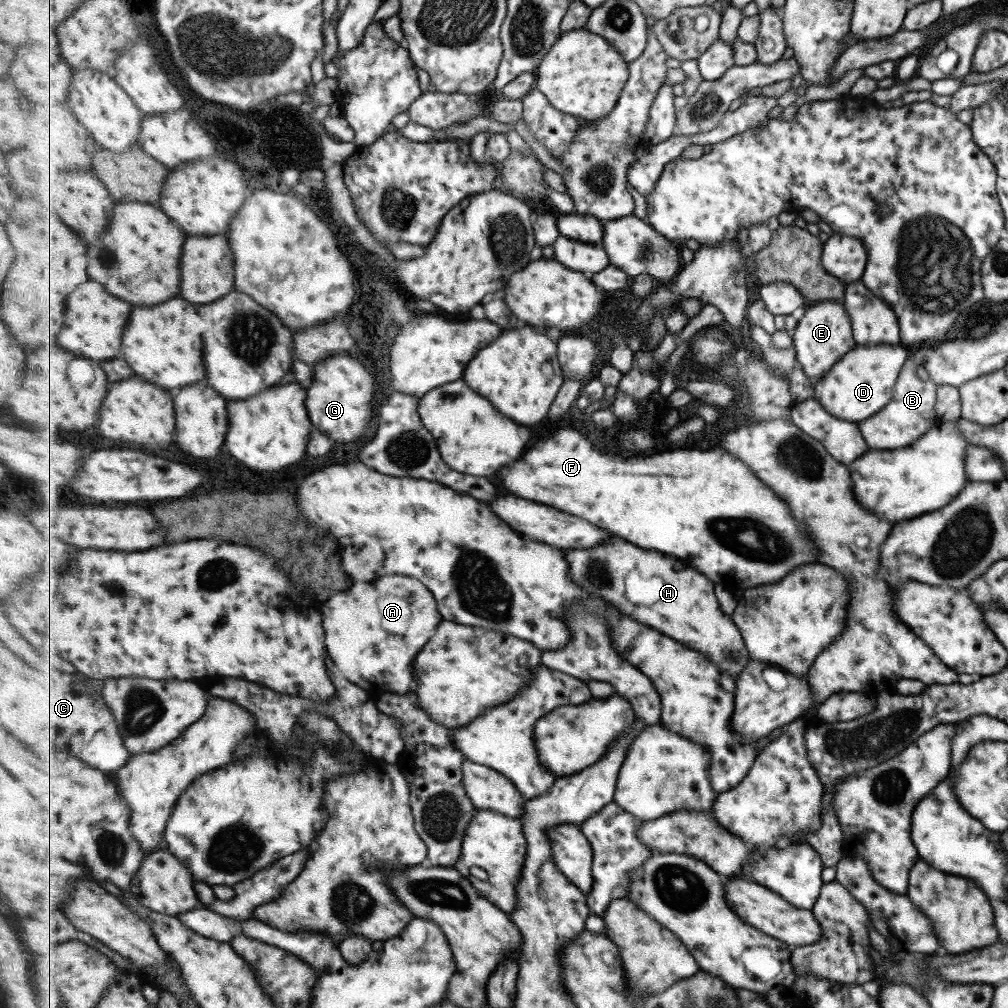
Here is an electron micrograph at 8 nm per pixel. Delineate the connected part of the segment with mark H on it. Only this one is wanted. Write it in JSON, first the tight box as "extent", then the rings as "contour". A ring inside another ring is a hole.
{"extent":[567,538,752,676],"contour":[[[617,538],[611,544],[601,544],[597,548],[569,550],[567,560],[571,564],[571,576],[587,592],[599,592],[597,596],[603,596],[607,602],[621,608],[627,616],[631,616],[647,626],[659,628],[667,636],[685,644],[687,648],[705,654],[723,672],[731,672],[733,676],[738,676],[752,662],[752,656],[746,647],[742,632],[732,617],[722,609],[716,595],[716,583],[704,576],[691,561],[677,557],[671,558],[664,552],[643,550],[643,548],[639,548],[639,545],[627,542],[623,538]]]}

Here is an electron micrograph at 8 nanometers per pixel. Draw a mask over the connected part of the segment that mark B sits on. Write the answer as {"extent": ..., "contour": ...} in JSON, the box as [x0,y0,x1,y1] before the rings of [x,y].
{"extent":[859,356,941,450],"contour":[[[908,356],[897,375],[892,396],[887,404],[859,424],[861,437],[867,442],[868,448],[877,448],[877,450],[907,447],[918,440],[919,436],[922,436],[928,429],[939,426],[941,420],[933,409],[935,400],[936,384],[931,379],[921,380],[917,377],[917,363],[911,359],[911,356]]]}

